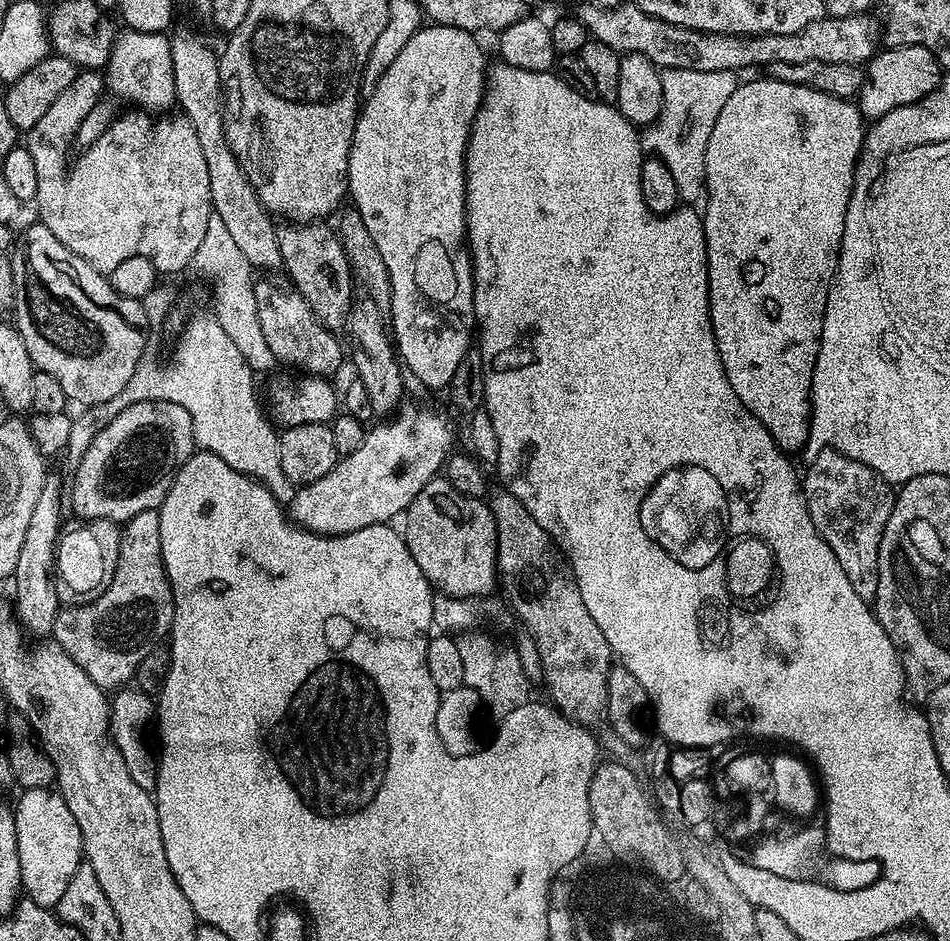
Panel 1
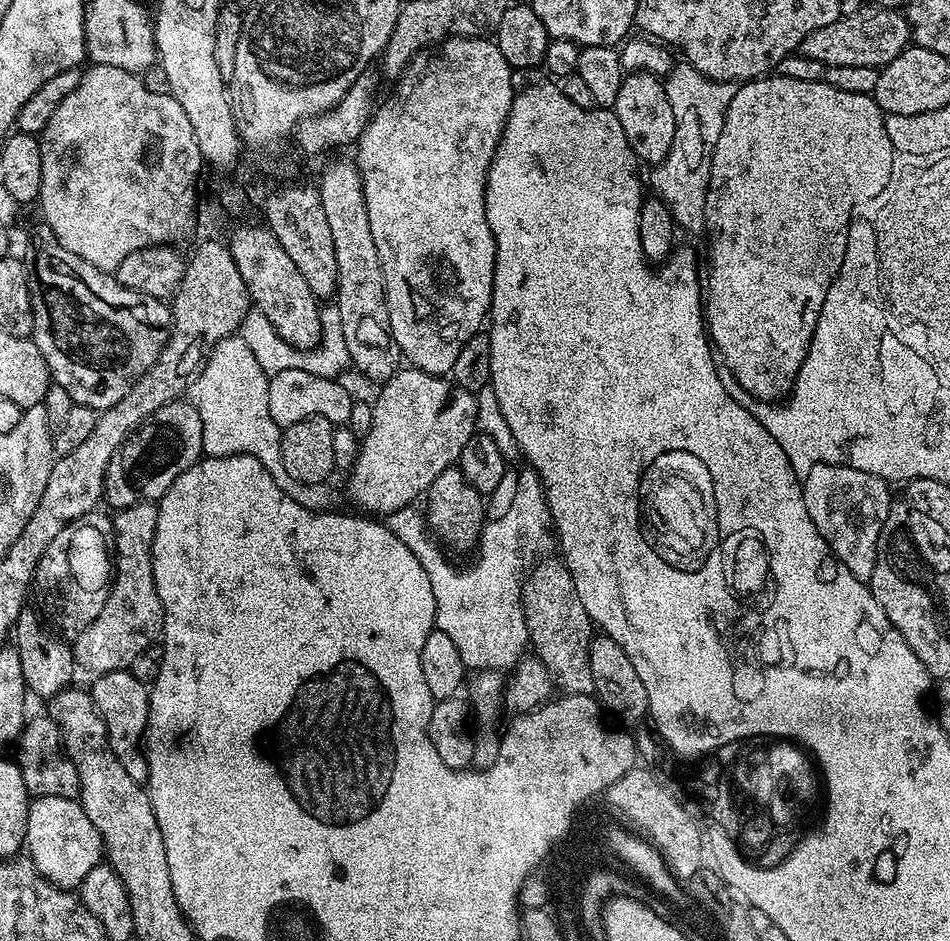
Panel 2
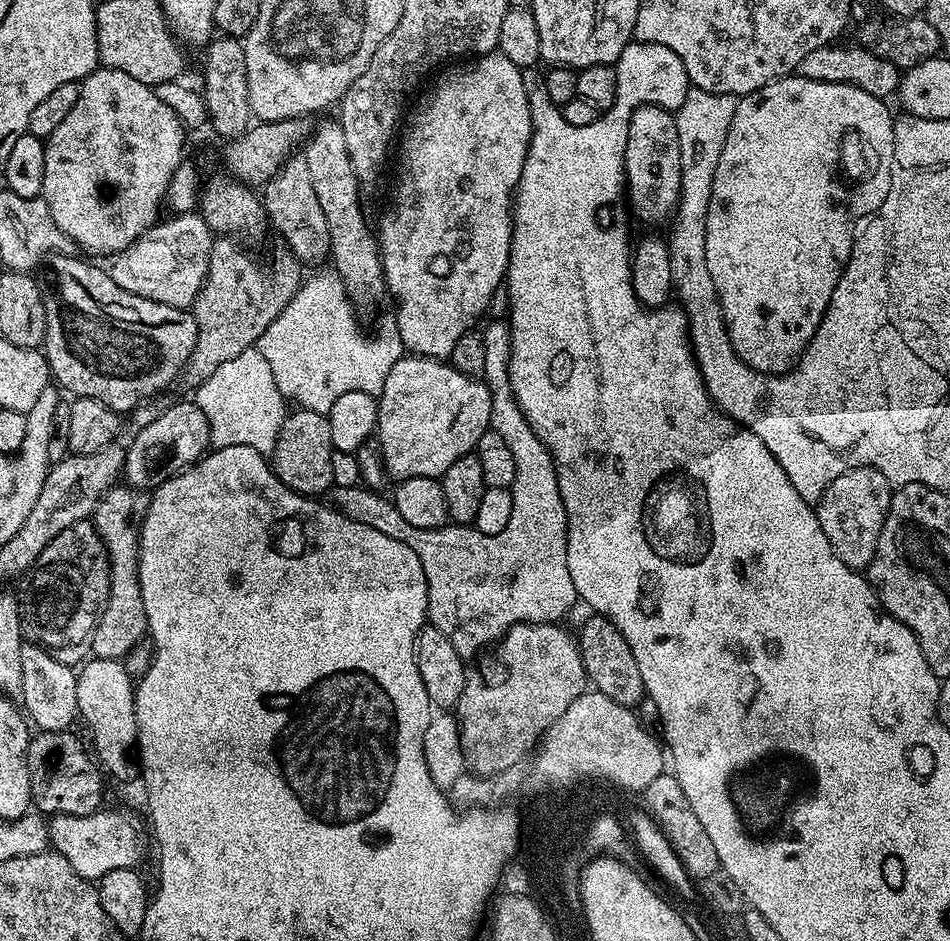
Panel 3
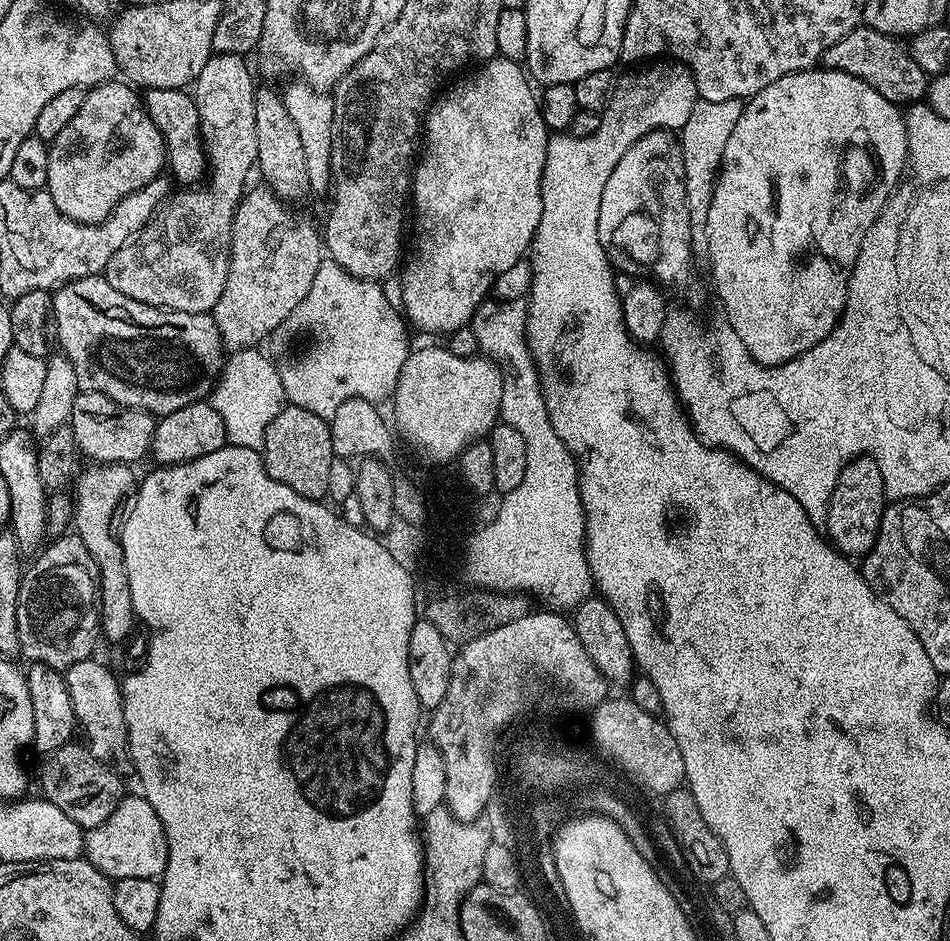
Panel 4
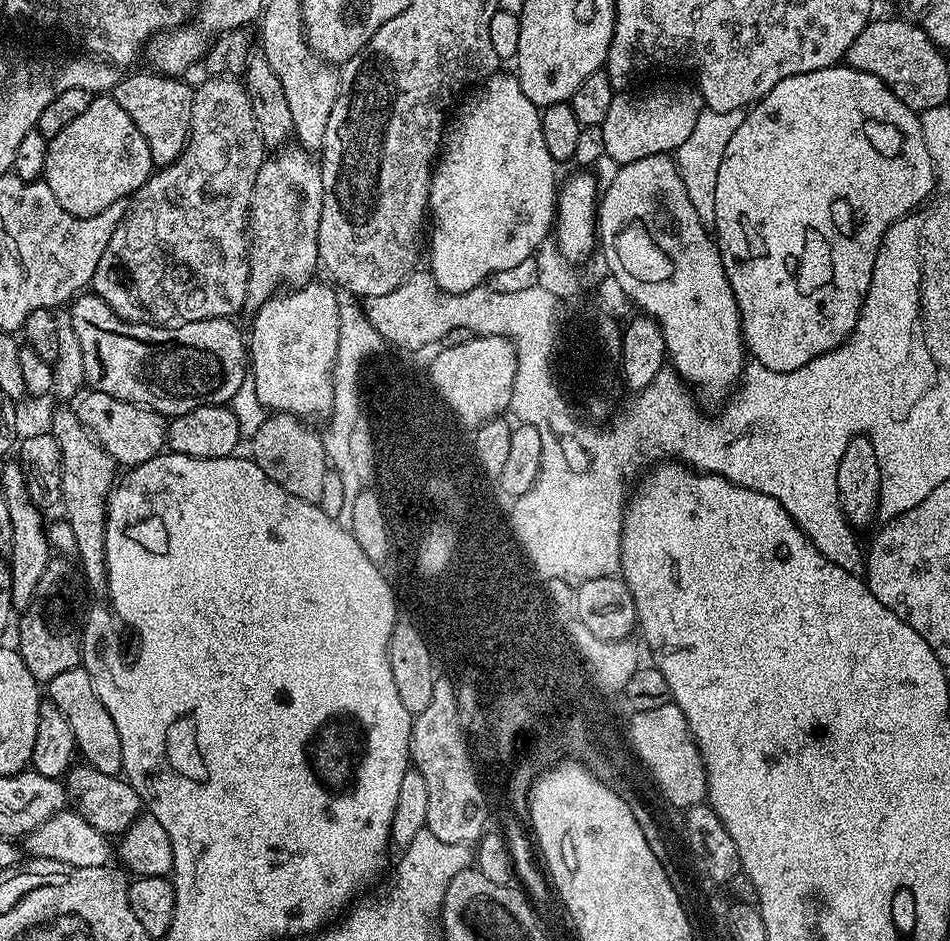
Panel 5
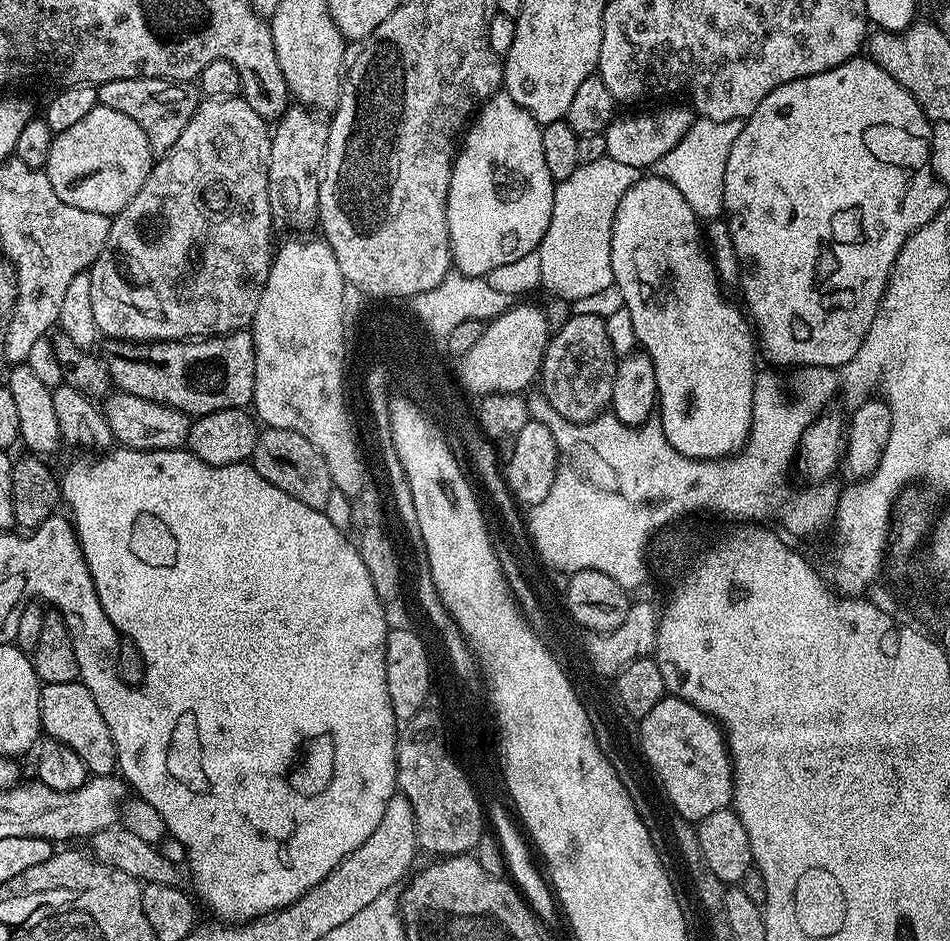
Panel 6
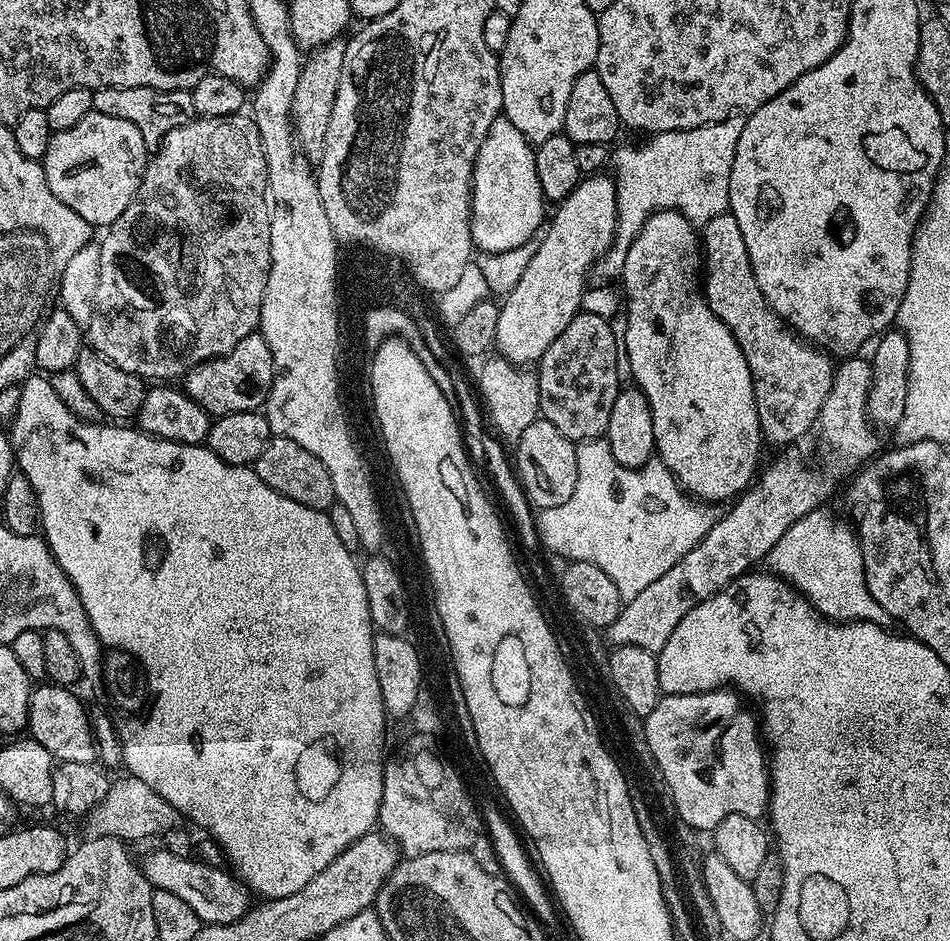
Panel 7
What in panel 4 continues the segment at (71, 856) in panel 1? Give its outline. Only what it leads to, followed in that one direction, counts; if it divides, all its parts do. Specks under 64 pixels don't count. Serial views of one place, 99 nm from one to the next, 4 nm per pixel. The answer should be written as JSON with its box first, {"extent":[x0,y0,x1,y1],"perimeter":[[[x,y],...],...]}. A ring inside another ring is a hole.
{"extent":[85,795,168,882],"perimeter":[[[125,795],[102,826],[91,828],[85,833],[85,859],[114,882],[122,878],[159,879],[168,861],[168,843],[158,814],[154,813],[154,808],[143,795],[135,795]]]}

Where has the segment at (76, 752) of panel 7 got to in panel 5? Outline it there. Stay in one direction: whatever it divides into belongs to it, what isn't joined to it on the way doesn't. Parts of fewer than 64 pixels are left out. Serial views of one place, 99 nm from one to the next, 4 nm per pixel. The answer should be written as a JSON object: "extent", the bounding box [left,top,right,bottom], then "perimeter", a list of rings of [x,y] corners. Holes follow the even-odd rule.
{"extent":[47,667,124,776],"perimeter":[[[83,667],[65,670],[58,678],[47,681],[47,699],[70,722],[70,730],[74,730],[76,746],[81,757],[85,756],[87,767],[98,770],[102,774],[120,776],[124,771],[122,762],[122,738],[118,738],[118,726],[114,726],[114,718],[110,718],[108,704],[98,694],[94,694],[94,682]]]}

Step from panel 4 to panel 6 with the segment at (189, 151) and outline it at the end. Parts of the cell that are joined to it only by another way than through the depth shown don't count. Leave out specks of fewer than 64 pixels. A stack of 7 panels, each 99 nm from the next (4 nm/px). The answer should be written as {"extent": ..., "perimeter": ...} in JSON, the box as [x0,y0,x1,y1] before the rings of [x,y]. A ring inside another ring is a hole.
{"extent":[96,78,201,158],"perimeter":[[[118,78],[114,82],[106,82],[96,88],[97,104],[110,106],[110,110],[127,114],[133,122],[138,122],[138,126],[142,126],[142,134],[146,134],[152,155],[156,158],[169,152],[174,142],[178,142],[182,130],[186,130],[201,99],[201,93],[191,83],[179,80]]]}

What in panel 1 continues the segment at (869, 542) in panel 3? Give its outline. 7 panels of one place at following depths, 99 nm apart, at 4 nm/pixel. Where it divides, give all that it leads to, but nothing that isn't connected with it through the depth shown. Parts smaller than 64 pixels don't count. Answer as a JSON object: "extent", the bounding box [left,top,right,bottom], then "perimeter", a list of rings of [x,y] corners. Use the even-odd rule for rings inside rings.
{"extent":[802,448,893,601],"perimeter":[[[824,448],[817,456],[811,457],[812,465],[808,473],[803,473],[802,487],[804,501],[810,510],[816,532],[834,550],[850,586],[854,586],[858,598],[875,601],[878,590],[878,550],[886,522],[890,522],[893,489],[874,470],[862,462],[851,460],[835,452],[833,448]]]}

